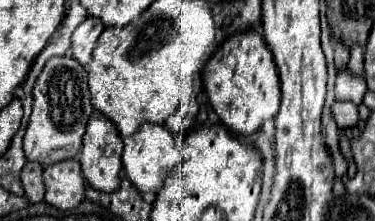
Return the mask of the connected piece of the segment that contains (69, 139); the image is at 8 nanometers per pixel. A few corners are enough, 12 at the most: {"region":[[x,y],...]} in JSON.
{"region":[[54,57],[34,85],[24,155],[74,159],[92,115],[86,69]]}

